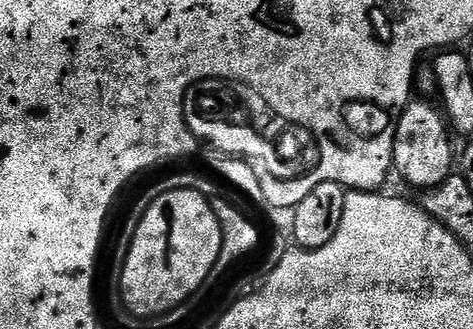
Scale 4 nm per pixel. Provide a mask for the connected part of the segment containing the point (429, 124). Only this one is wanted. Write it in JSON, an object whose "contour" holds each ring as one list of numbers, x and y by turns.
{"contour":[[411,100,399,112,394,126,394,164,393,168,398,169,398,173,410,185,415,185,418,191,427,189,435,189,440,183,444,183,452,176,453,167,456,165,456,149,450,146,450,137,452,138,451,130,448,128,448,122,437,108,434,109,426,101]]}

